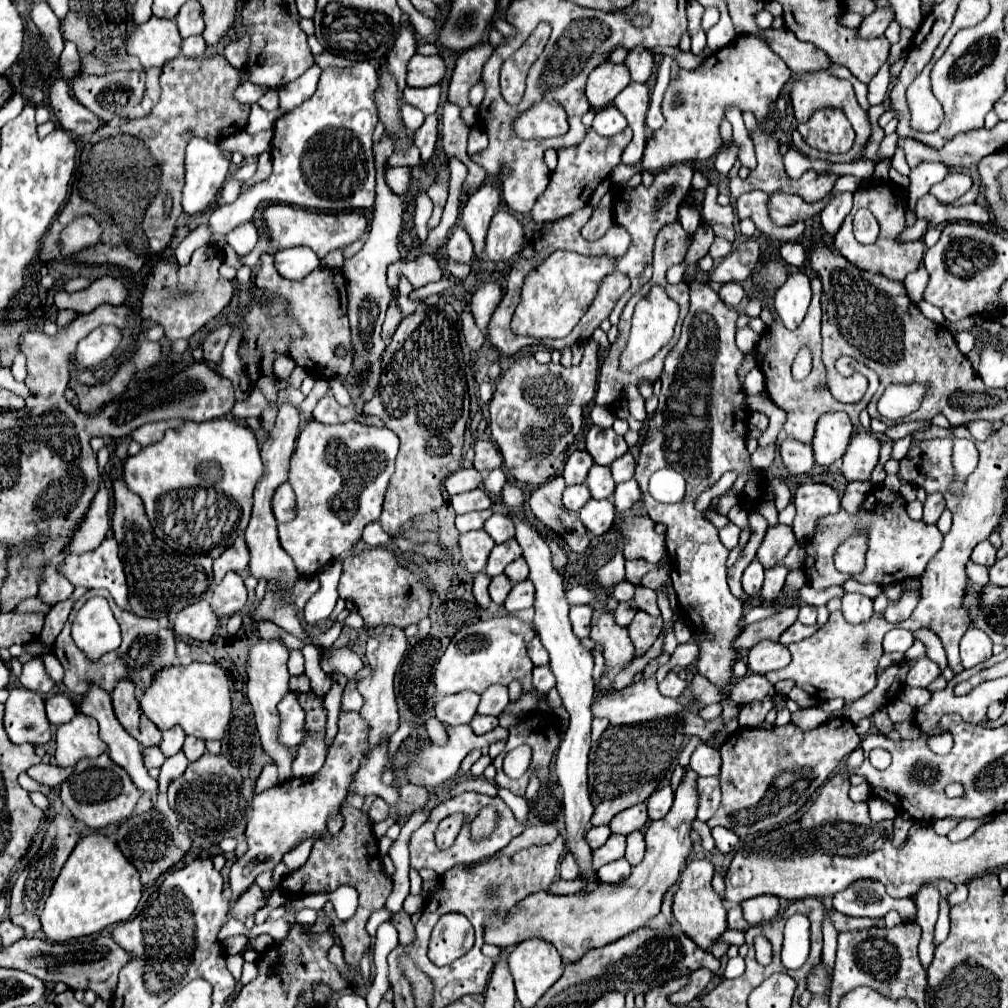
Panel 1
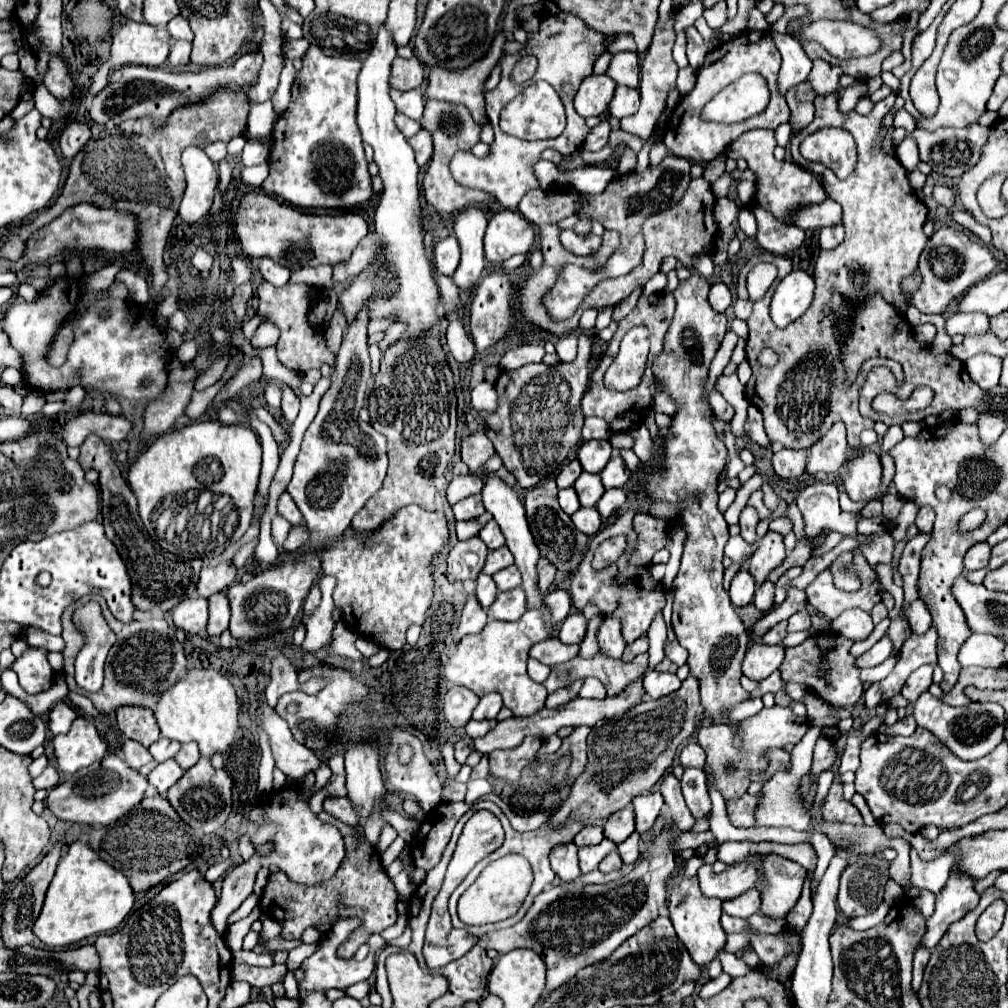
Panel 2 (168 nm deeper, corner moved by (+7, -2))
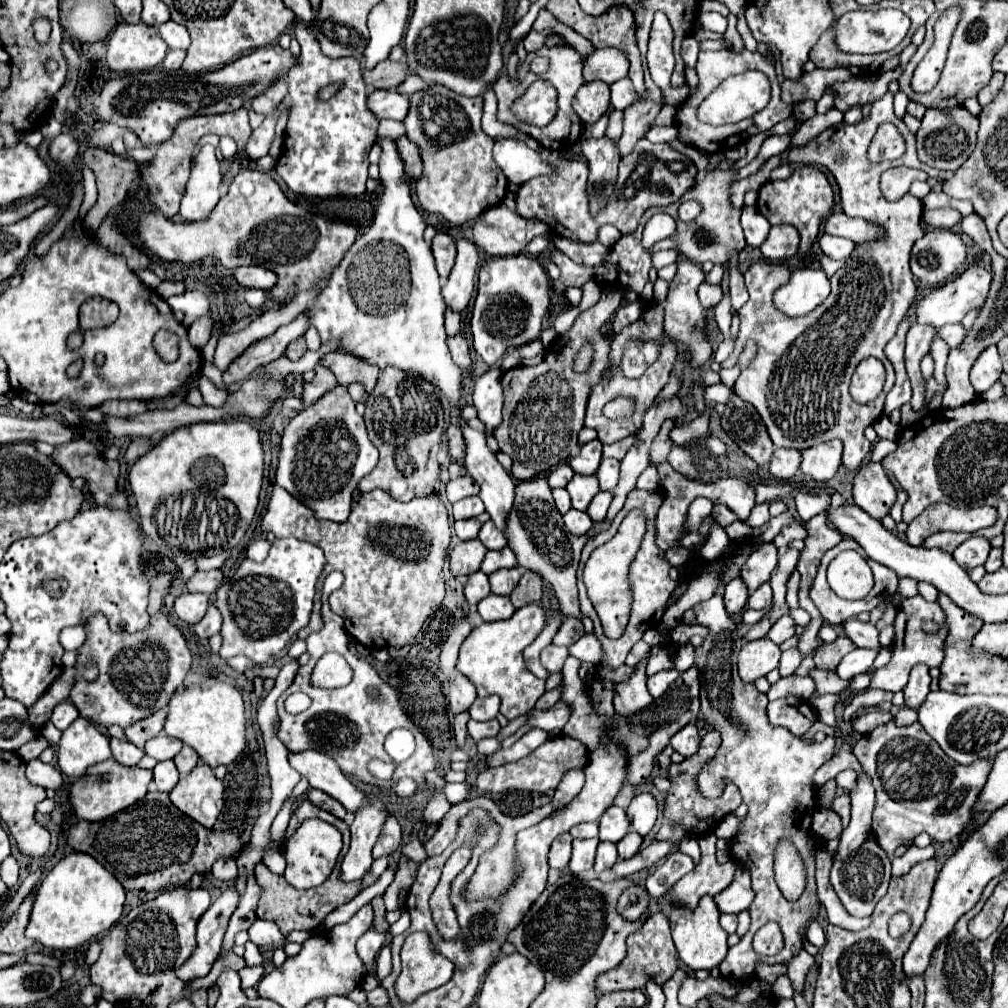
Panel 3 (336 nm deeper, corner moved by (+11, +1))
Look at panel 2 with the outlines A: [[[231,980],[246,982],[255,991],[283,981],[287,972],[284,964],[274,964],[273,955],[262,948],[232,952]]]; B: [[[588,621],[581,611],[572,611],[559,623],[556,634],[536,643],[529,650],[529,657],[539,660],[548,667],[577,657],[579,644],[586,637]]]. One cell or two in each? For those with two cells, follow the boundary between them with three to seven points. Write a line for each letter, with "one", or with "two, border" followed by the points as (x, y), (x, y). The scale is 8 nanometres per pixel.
A: two, border (232, 964), (238, 962), (254, 966), (269, 966), (273, 964)
B: two, border (554, 635), (563, 643), (578, 645)

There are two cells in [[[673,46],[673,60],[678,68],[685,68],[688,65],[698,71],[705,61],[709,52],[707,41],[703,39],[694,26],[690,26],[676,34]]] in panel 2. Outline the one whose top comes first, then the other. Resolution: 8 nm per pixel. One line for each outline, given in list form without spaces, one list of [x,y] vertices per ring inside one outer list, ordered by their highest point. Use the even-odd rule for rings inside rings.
[[[690,26],[685,29],[686,36],[688,38],[687,43],[687,59],[690,62],[690,66],[696,71],[701,68],[705,61],[705,56],[709,52],[707,41],[703,39],[698,33],[698,30],[694,26]]]
[[[681,30],[676,34],[676,38],[674,40],[675,44],[673,46],[673,60],[678,65],[678,68],[685,68],[690,65],[687,57],[687,43],[688,38],[686,36],[686,30]]]

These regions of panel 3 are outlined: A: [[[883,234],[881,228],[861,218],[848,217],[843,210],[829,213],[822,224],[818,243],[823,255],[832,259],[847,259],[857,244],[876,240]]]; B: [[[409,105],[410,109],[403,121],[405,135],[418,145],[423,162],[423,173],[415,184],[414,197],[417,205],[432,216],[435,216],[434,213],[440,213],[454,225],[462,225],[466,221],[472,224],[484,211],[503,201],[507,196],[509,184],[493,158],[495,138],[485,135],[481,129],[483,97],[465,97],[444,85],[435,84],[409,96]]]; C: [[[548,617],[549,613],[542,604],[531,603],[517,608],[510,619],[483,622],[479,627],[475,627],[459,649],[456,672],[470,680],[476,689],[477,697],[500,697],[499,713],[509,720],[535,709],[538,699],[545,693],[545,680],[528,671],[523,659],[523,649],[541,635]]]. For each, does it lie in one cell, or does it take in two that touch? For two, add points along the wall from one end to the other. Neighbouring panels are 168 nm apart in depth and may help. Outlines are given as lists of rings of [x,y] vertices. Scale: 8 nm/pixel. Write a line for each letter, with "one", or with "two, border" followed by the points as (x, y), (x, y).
A: two, border (822, 232), (825, 231), (830, 234), (843, 236), (857, 243)
B: one
C: one

